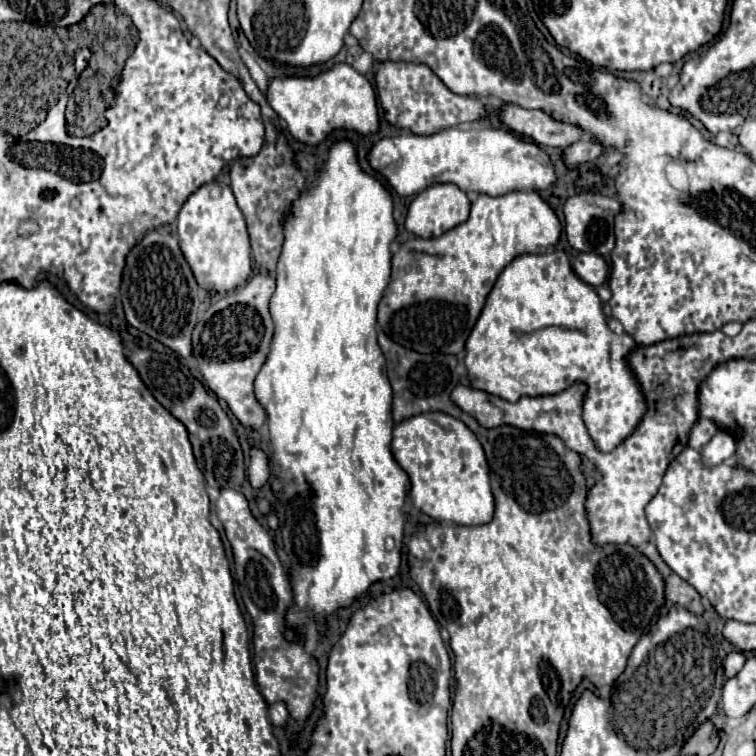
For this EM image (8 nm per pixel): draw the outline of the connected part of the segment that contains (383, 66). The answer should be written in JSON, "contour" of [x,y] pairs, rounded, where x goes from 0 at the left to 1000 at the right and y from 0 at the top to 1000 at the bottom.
{"contour":[[[495,82],[497,122],[503,124],[503,140],[508,143],[508,156],[524,167],[537,169],[553,180],[569,180],[587,169],[611,161],[635,161],[646,153],[643,140],[624,127],[606,127],[595,122],[585,106],[563,85],[540,82]]]}

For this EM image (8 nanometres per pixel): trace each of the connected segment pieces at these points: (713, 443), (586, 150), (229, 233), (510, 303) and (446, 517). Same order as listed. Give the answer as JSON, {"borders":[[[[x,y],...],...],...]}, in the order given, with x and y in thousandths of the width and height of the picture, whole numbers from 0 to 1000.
{"borders":[[[[952,569],[931,593],[929,593],[929,608],[934,616],[955,614],[958,608],[966,608],[974,598],[974,582],[966,571]]],[[[783,183],[765,185],[762,190],[757,190],[757,193],[749,196],[746,214],[749,214],[749,220],[762,222],[770,214],[786,214],[796,201],[799,201],[799,196],[788,185],[783,185]]],[[[286,238],[267,243],[249,259],[233,294],[241,336],[251,349],[265,381],[296,389],[320,378],[329,369],[333,361],[331,319],[323,286],[304,246]]],[[[735,331],[728,336],[690,336],[664,357],[616,452],[614,481],[624,513],[661,524],[672,532],[683,532],[690,524],[735,521],[759,505],[775,505],[783,516],[783,540],[772,540],[778,574],[794,598],[807,598],[839,571],[854,545],[852,524],[828,476],[839,458],[839,450],[828,439],[817,444],[804,434],[791,389],[780,376],[762,365],[751,336]]],[[[561,545],[561,548],[550,548],[545,553],[537,553],[521,563],[519,601],[542,632],[540,656],[556,677],[566,680],[569,685],[574,685],[579,690],[603,690],[611,696],[643,693],[651,688],[653,659],[648,651],[646,611],[643,611],[638,587],[632,585],[632,579],[624,574],[624,569],[611,556],[593,550],[587,545]]]]}

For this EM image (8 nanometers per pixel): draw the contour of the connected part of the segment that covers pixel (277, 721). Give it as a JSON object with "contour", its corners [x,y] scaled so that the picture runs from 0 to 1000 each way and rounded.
{"contour":[[[373,929],[360,931],[357,939],[354,939],[354,944],[360,944],[360,958],[362,960],[376,960],[378,952],[381,952],[381,939],[378,939],[378,934]]]}

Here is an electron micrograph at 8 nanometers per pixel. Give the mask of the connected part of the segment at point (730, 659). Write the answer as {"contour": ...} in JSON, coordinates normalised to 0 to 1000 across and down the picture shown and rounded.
{"contour":[[[966,862],[956,873],[956,882],[963,897],[968,897],[974,889],[978,889],[987,876],[987,868],[981,862]]]}

